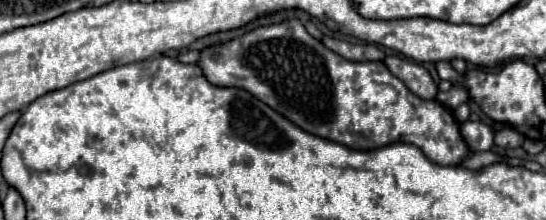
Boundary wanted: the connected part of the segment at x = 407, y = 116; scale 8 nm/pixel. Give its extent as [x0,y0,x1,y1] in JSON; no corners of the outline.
[197,19,471,165]

